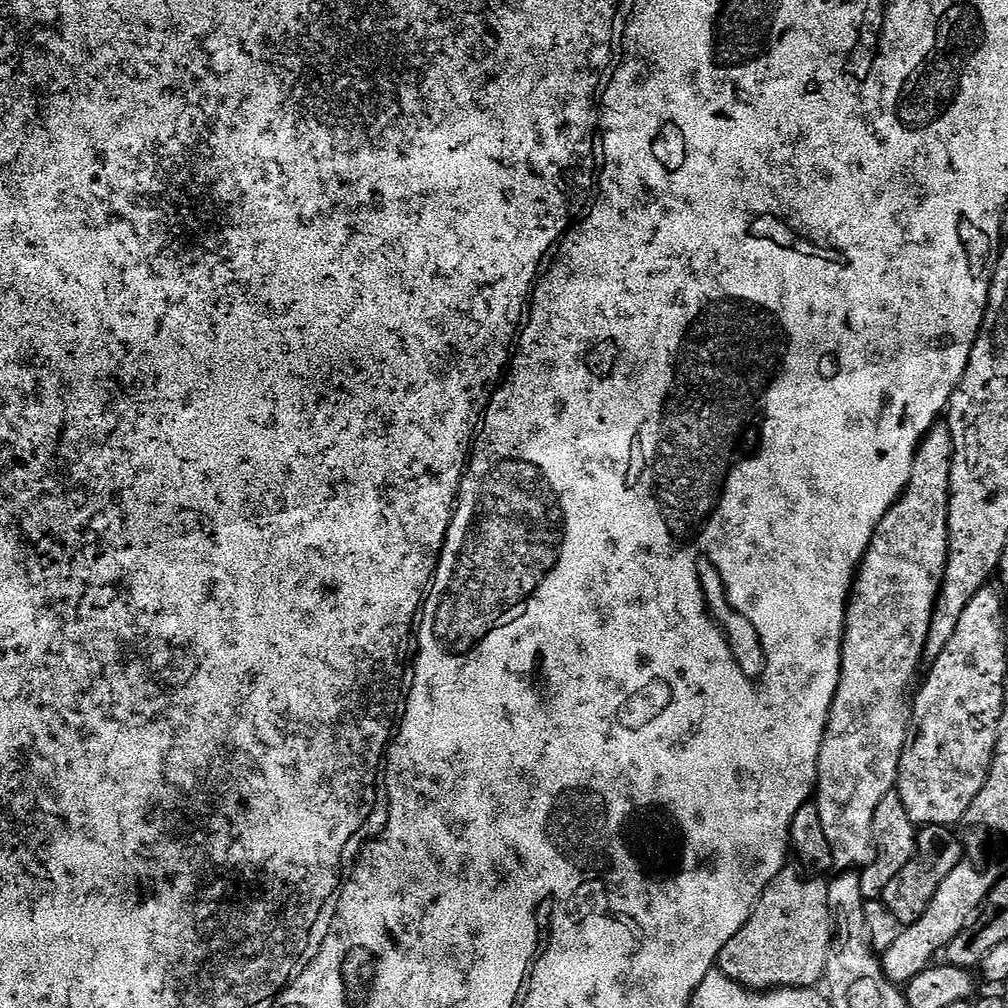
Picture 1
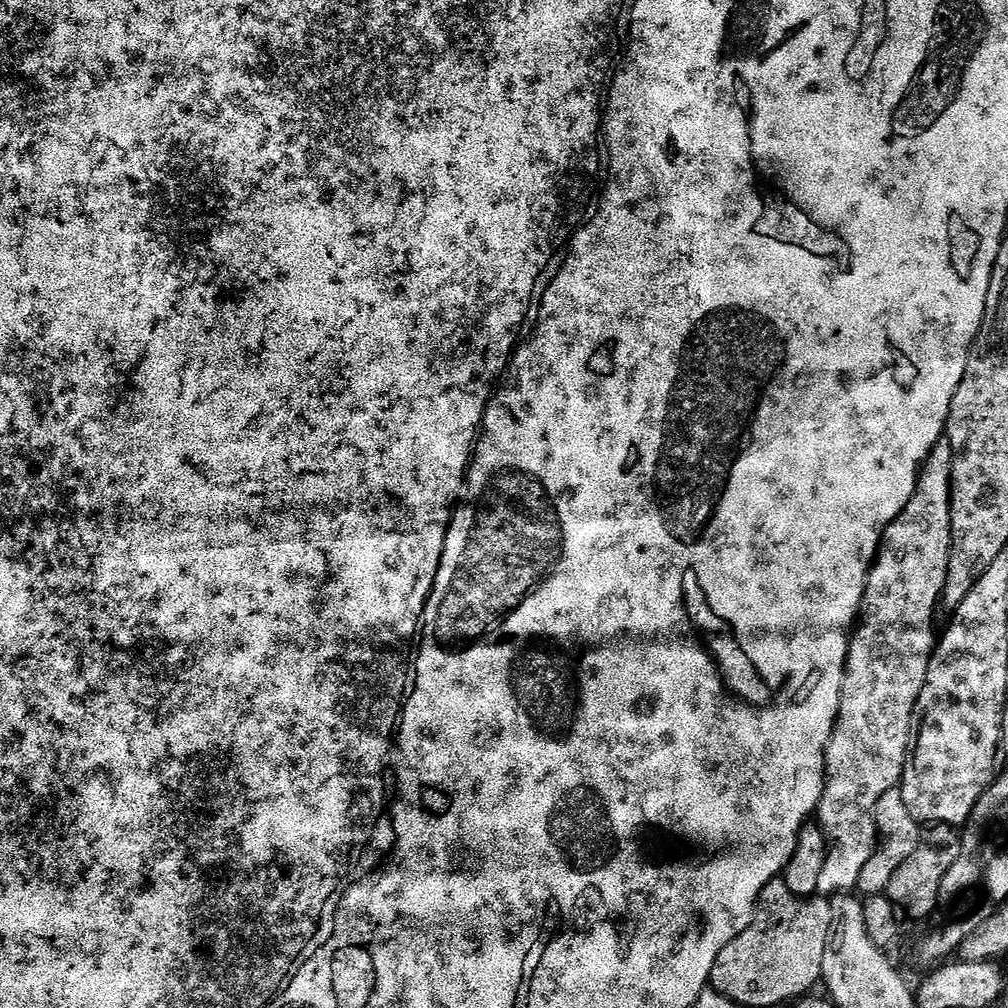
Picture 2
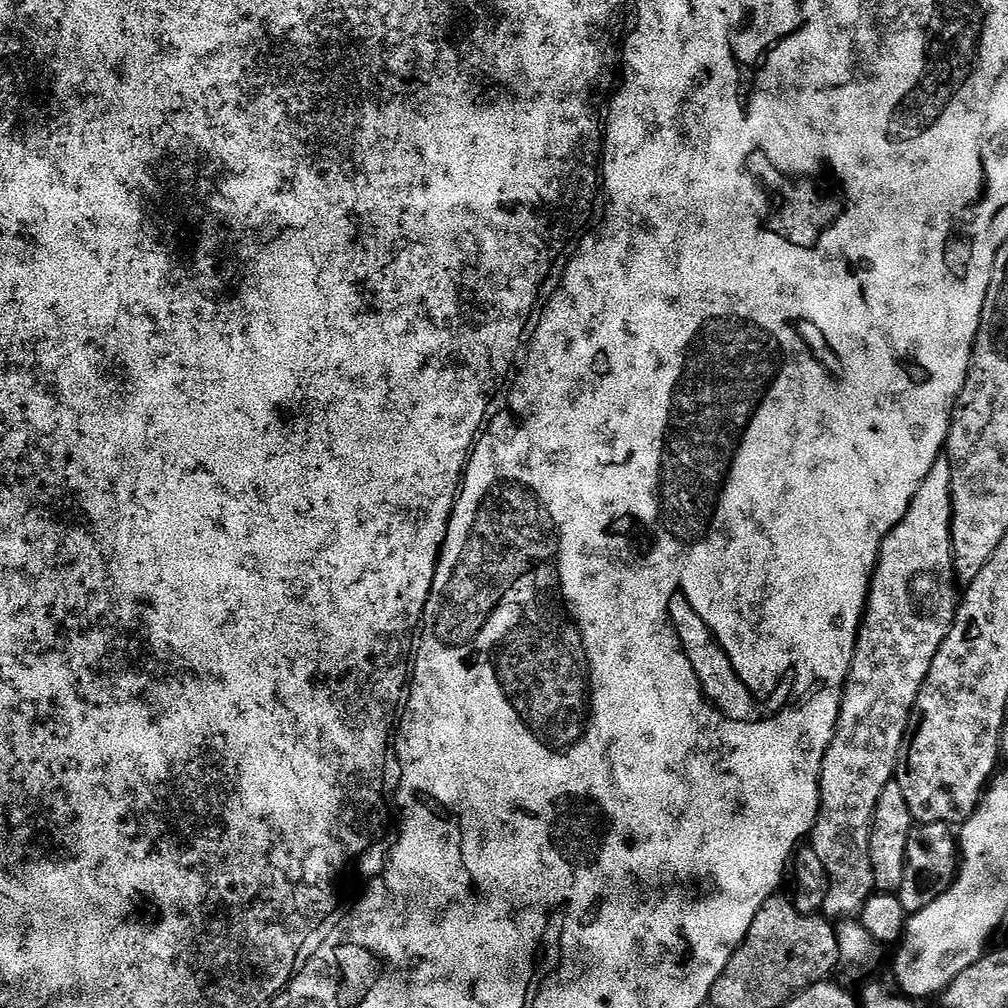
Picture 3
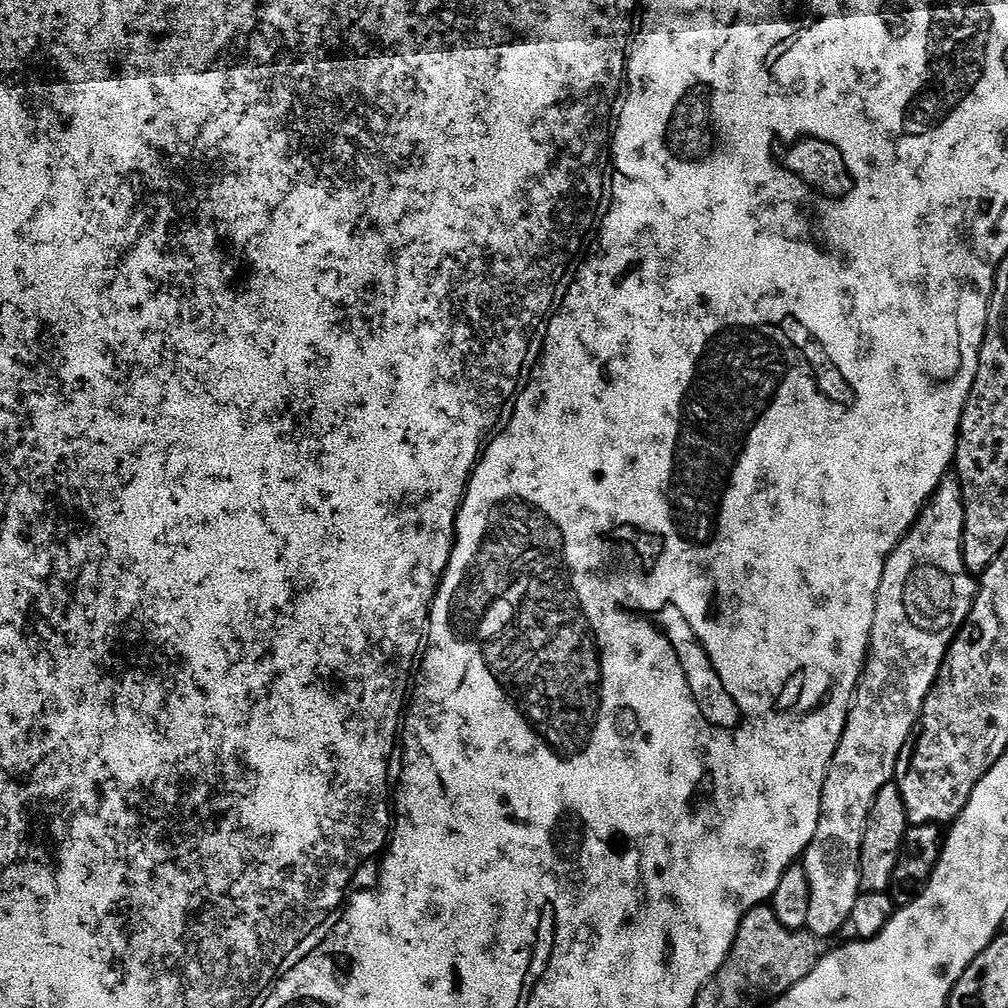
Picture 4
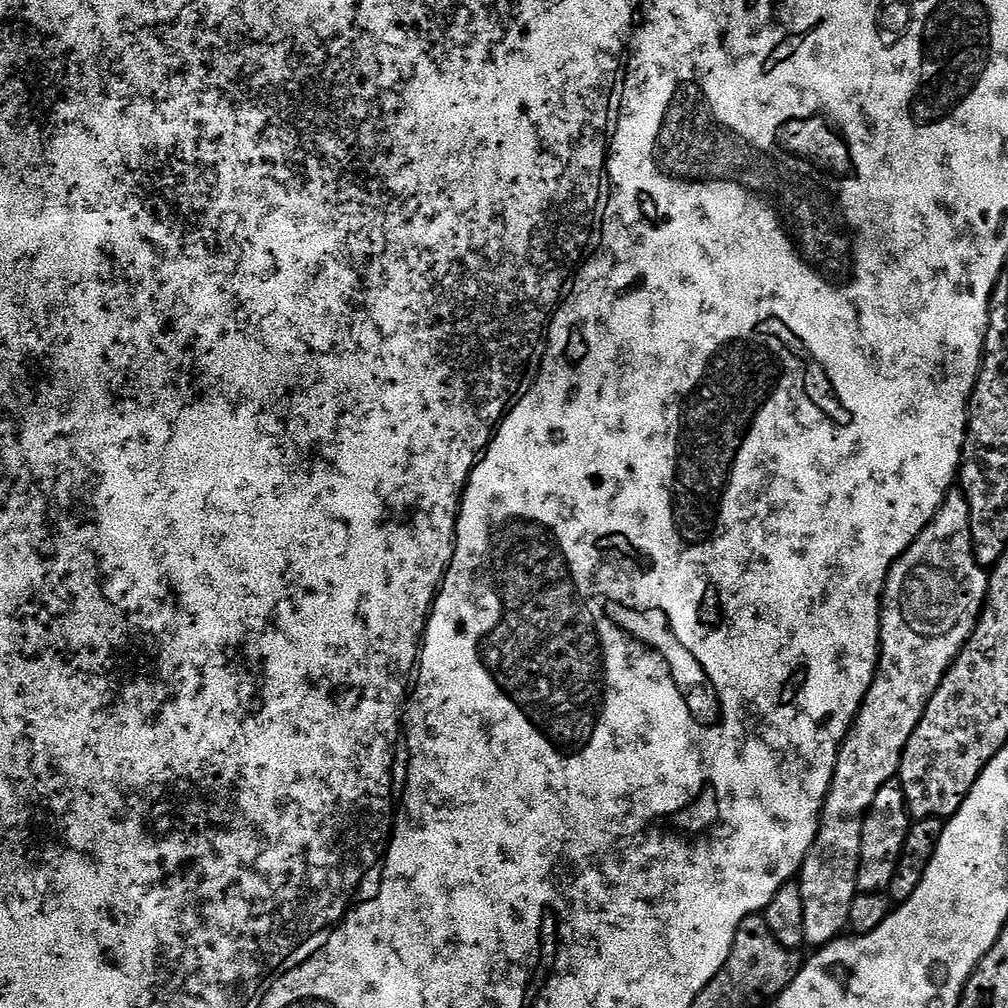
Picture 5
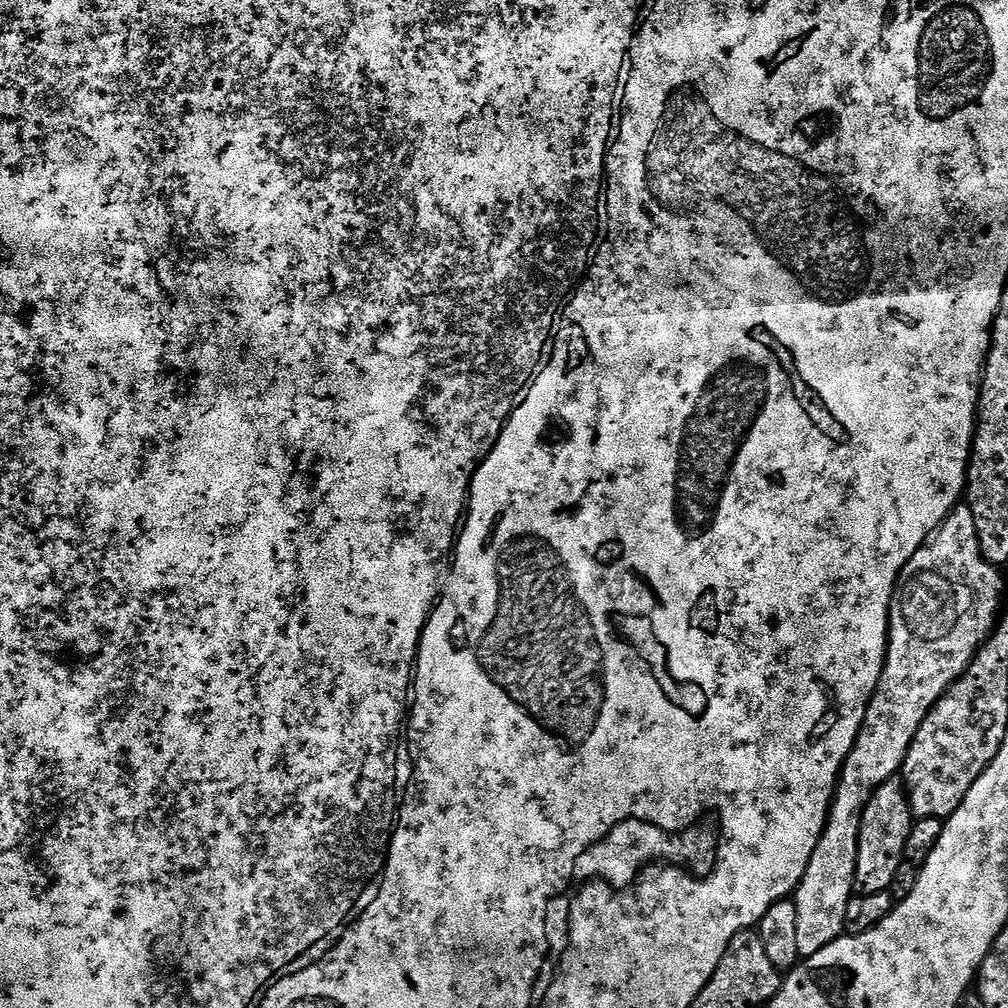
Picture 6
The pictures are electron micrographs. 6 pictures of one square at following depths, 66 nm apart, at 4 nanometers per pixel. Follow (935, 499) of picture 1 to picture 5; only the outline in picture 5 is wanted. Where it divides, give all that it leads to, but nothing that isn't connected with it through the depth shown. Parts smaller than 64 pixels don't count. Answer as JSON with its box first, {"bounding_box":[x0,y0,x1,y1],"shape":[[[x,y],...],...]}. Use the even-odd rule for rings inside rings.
{"bounding_box":[798,490,989,945],"shape":[[[953,490],[948,493],[926,530],[922,530],[922,534],[918,534],[911,546],[892,563],[886,578],[884,598],[880,602],[880,660],[876,664],[876,677],[840,747],[832,785],[828,797],[824,799],[824,811],[820,814],[820,829],[814,838],[814,846],[810,846],[806,854],[804,867],[798,873],[805,945],[831,944],[843,933],[840,931],[848,928],[850,902],[854,902],[858,895],[856,879],[864,816],[874,802],[874,794],[878,794],[886,782],[897,779],[900,759],[906,742],[910,742],[910,734],[914,734],[934,690],[938,690],[948,668],[956,661],[976,623],[980,621],[988,597],[988,577],[989,573],[976,561],[972,549],[968,499],[963,491]]]}

